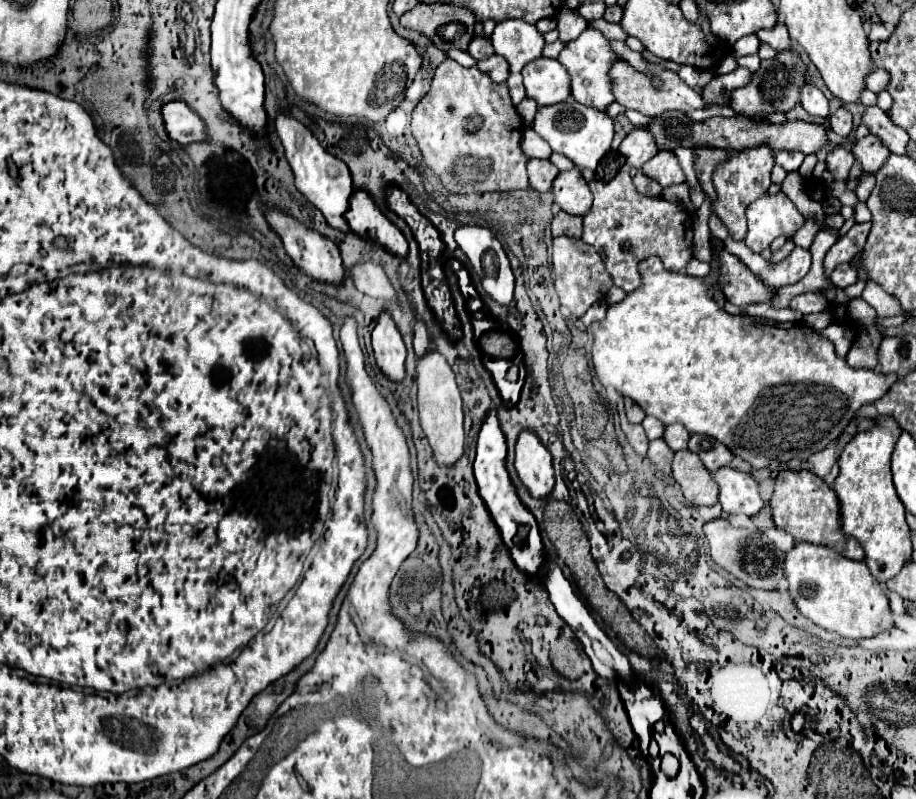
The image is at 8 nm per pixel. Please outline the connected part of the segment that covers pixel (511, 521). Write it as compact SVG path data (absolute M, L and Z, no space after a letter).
M490 410L486 414L484 426L478 436L478 450L476 450L476 460L474 460L474 474L478 480L478 490L480 490L480 496L486 504L492 520L496 522L496 526L500 530L500 536L502 536L516 568L522 570L528 578L540 580L540 566L544 566L546 550L544 550L544 544L542 544L542 538L538 532L538 524L536 524L536 518L528 512L528 508L516 496L504 464L506 464L506 440L498 426L496 412Z

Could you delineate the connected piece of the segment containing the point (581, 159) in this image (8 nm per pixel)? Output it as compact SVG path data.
M572 96L560 104L538 108L532 128L538 136L542 136L550 144L552 152L564 154L578 168L590 168L590 170L594 170L598 166L602 156L610 150L610 144L614 138L612 118L602 110L592 110L590 106L580 106Z

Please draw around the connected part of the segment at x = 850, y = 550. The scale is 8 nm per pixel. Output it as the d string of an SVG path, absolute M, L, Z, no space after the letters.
M782 470L782 472L778 472L778 476L774 480L774 494L772 494L770 506L772 506L774 524L778 528L786 530L796 542L810 542L810 544L828 546L828 548L834 548L852 560L864 558L860 544L856 544L856 540L846 538L840 532L838 498L836 498L834 490L816 474L812 474L808 470L798 470L798 472Z

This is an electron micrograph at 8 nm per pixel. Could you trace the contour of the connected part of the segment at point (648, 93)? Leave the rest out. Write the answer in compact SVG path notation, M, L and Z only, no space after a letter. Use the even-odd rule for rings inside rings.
M620 58L616 60L610 70L608 70L608 76L612 80L612 94L616 98L618 104L622 104L624 108L632 108L632 110L638 110L646 116L656 116L656 114L662 114L664 110L682 110L682 112L690 112L690 110L696 110L696 108L702 108L704 102L700 100L700 92L692 90L676 72L664 68L662 64L654 64L654 62L646 62L648 68L650 68L650 74L660 78L660 86L656 90L654 86L654 80L650 74L646 72L638 72L628 60Z

